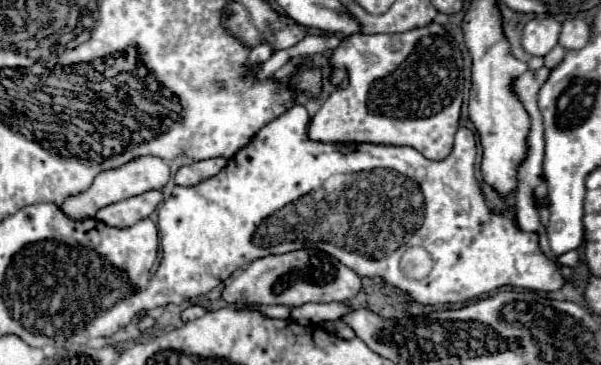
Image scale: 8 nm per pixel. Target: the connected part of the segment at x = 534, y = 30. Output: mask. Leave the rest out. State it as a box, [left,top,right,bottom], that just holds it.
[522,16,562,56]

